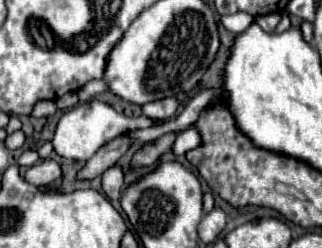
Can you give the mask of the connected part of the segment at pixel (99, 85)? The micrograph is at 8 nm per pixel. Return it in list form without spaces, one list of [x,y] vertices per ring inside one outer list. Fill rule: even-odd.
[[[91,80],[77,92],[77,96],[79,96],[79,102],[89,102],[105,90],[107,90],[107,86],[103,86],[103,80]]]

